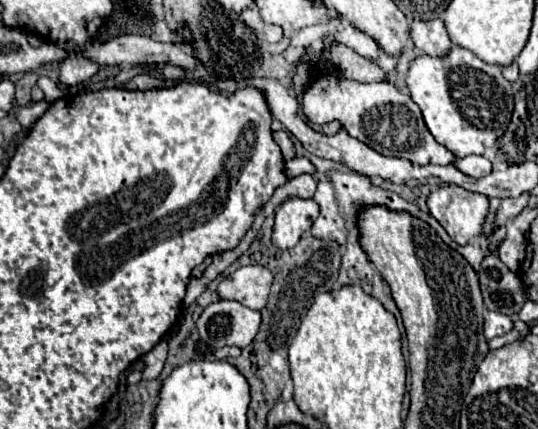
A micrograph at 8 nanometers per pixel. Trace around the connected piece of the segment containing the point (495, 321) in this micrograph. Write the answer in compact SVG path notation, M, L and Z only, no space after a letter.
M486 312L484 318L484 334L488 340L492 340L494 336L502 336L506 332L512 330L512 318L500 312Z

